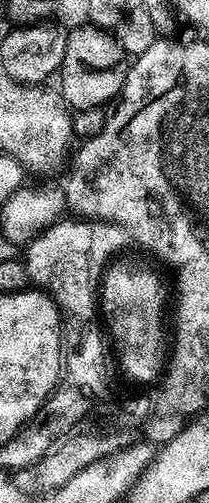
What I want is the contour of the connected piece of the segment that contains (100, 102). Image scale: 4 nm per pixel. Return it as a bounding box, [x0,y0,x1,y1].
[57,24,127,111]

